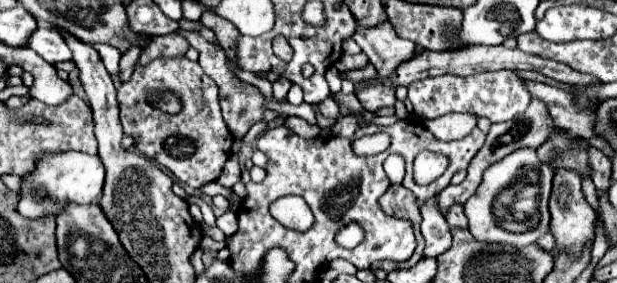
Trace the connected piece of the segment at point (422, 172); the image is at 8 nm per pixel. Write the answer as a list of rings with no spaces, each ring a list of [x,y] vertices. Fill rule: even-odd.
[[[430,151],[420,152],[414,160],[414,180],[419,185],[427,185],[440,177],[440,161],[448,161],[445,155]]]

